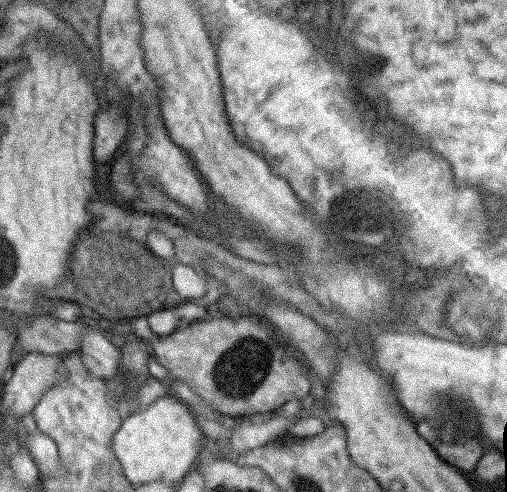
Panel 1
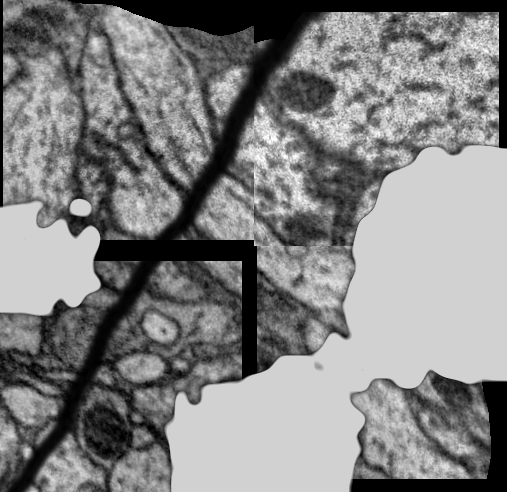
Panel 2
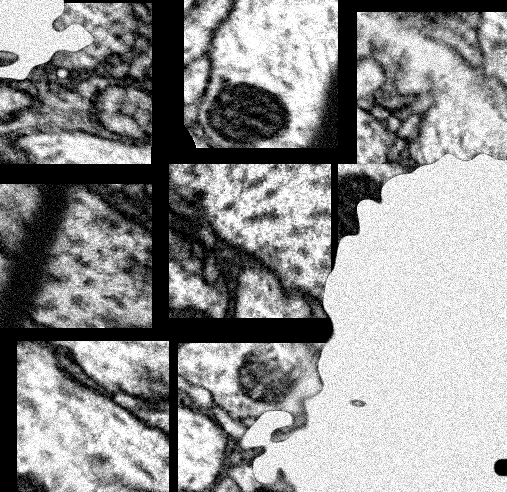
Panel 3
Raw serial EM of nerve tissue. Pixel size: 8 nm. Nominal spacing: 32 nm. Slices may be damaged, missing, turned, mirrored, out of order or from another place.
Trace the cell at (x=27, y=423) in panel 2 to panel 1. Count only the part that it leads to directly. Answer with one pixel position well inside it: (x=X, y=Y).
(x=43, y=335)

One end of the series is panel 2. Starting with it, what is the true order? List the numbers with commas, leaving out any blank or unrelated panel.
2, 1, 3

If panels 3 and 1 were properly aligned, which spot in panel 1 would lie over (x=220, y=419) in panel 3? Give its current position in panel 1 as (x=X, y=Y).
(x=194, y=413)

